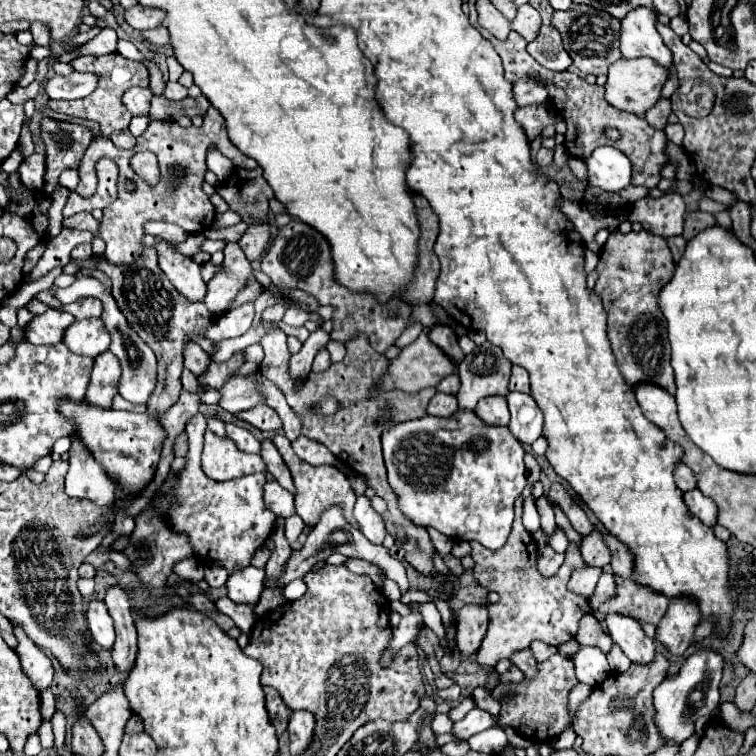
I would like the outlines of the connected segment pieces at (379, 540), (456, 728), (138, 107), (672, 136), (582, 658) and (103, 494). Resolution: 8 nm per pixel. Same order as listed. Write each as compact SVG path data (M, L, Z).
M357 496L355 502L355 510L353 510L361 532L365 538L369 538L373 544L383 544L383 538L387 534L387 530L383 528L383 518L381 514L377 514L371 506L371 498L367 496Z
M473 708L463 720L455 722L453 724L453 734L461 740L467 740L469 736L477 734L477 732L483 732L487 728L493 728L499 726L499 718L487 714L485 710L479 710L479 708Z
M133 86L131 90L127 90L123 94L123 104L127 106L127 110L133 116L147 116L149 114L149 106L151 106L151 98L153 98L153 92L149 88Z
M677 122L677 124L667 124L665 126L665 134L667 134L667 138L673 142L673 144L677 144L677 146L681 146L681 140L683 140L683 126Z
M581 646L573 656L573 664L577 680L589 686L597 686L599 682L603 682L603 678L607 678L607 674L611 674L605 652L597 646Z
M73 438L69 454L71 458L69 472L65 476L65 492L75 498L87 498L99 506L113 504L117 484L91 458L91 452L77 438Z

